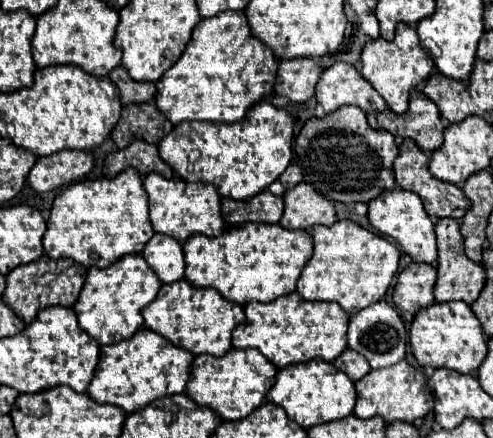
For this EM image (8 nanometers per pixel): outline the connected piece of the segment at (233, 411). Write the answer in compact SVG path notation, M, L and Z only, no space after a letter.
M229 349L223 357L197 355L191 363L187 381L187 395L201 407L209 407L223 421L237 421L247 417L265 401L265 393L273 385L277 367L269 363L257 349Z

